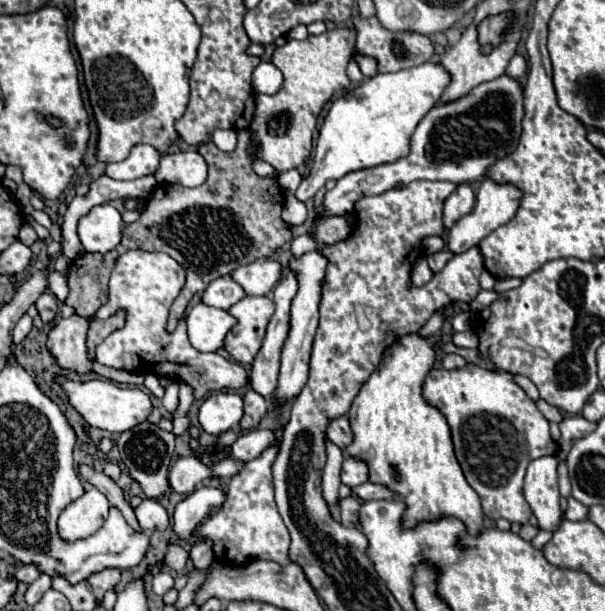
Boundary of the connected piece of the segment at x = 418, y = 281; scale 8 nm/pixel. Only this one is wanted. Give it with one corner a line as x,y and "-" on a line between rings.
420,257
413,265
411,272
411,282
415,287
421,287
425,285
433,277
433,272
429,268
426,258

